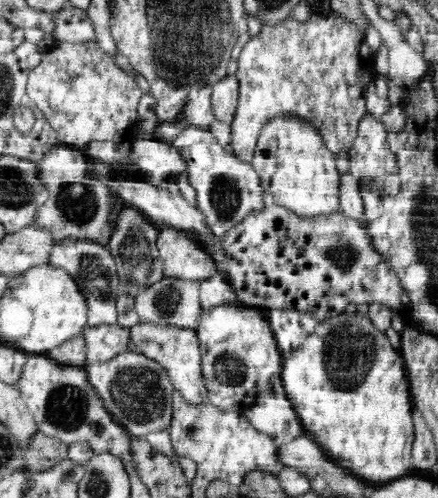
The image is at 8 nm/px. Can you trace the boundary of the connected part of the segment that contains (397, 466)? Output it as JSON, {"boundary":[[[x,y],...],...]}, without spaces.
{"boundary":[[[342,312],[336,317],[332,317],[320,321],[314,332],[309,334],[300,348],[297,348],[288,354],[288,358],[284,360],[284,368],[282,368],[282,384],[286,388],[286,395],[288,396],[298,419],[300,420],[304,434],[314,440],[317,445],[326,453],[328,458],[337,464],[340,468],[346,470],[354,477],[372,482],[386,482],[386,480],[396,481],[396,478],[404,476],[408,472],[408,468],[412,467],[412,450],[414,442],[414,428],[412,428],[411,418],[411,394],[409,393],[409,384],[404,370],[404,363],[399,352],[394,351],[383,331],[378,330],[368,317],[362,317],[358,312],[351,315],[346,315]]]}

